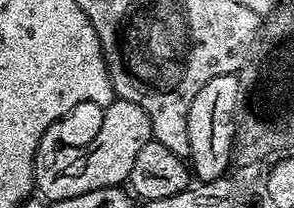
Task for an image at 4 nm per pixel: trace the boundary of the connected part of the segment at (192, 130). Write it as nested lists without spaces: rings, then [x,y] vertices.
[[[234,74],[215,76],[203,88],[199,96],[191,100],[191,112],[187,112],[188,161],[198,183],[204,184],[223,177],[230,169],[229,161],[235,158],[235,139],[239,134],[237,109],[241,106],[243,91],[240,80]]]

